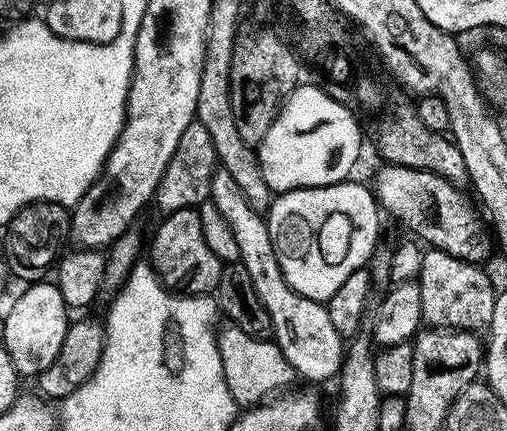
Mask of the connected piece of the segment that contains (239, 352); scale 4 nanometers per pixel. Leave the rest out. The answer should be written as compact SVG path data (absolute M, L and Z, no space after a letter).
M231 323L222 325L215 330L216 346L222 359L226 387L230 387L230 395L236 400L237 406L255 407L265 399L287 390L291 386L288 384L297 380L296 372L290 367L286 355L282 355L275 340L254 339L254 335L246 335L242 327Z

